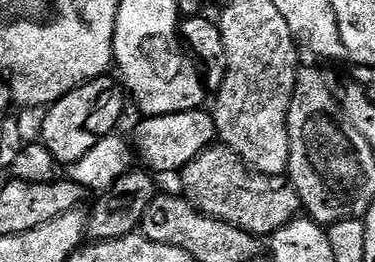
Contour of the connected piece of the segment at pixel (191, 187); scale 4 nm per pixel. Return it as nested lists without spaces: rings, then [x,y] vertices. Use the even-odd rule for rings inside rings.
[[[216,143],[201,155],[197,155],[197,159],[193,159],[181,170],[182,177],[182,196],[190,201],[194,209],[204,213],[206,217],[224,221],[233,227],[241,227],[246,233],[251,233],[260,239],[270,238],[272,233],[294,221],[301,213],[297,191],[286,176],[270,177],[259,173],[256,169],[251,169],[233,150],[222,143]]]

